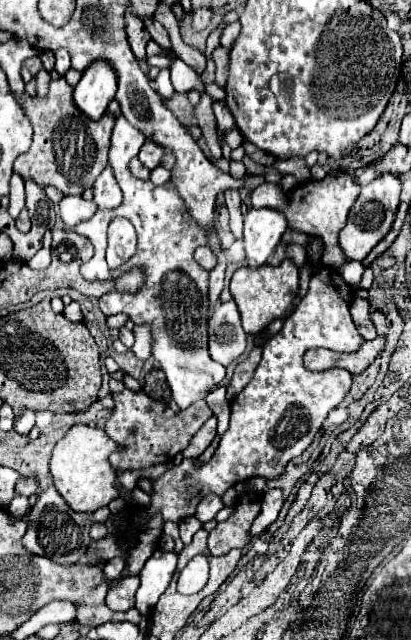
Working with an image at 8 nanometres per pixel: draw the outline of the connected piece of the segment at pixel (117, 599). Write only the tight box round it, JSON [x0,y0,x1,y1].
[106,576,140,612]

